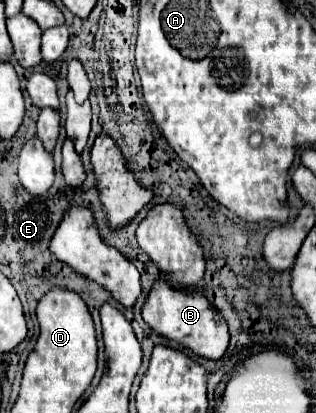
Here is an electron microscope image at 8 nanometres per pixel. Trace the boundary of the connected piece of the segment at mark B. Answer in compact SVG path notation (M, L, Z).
M158 281L154 283L142 307L142 317L158 335L184 345L194 355L200 355L208 361L222 359L224 351L228 349L228 339L230 339L228 325L222 319L222 315L202 295L188 295L188 293L172 289L164 281Z

